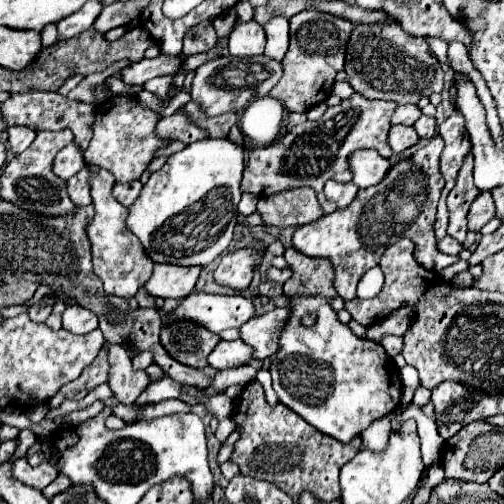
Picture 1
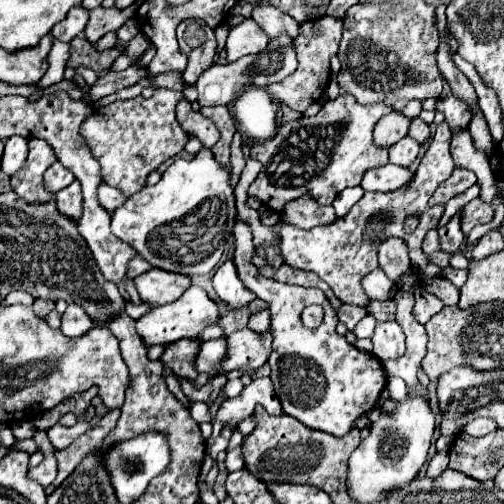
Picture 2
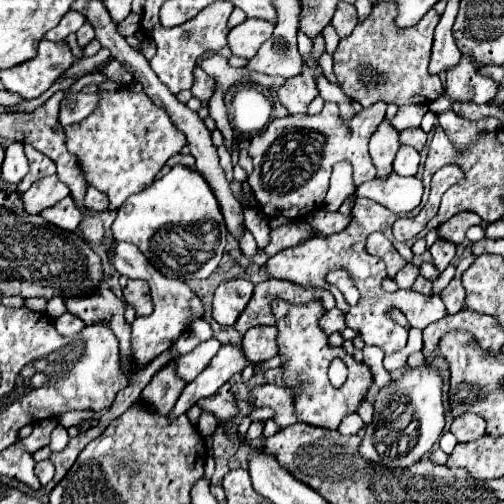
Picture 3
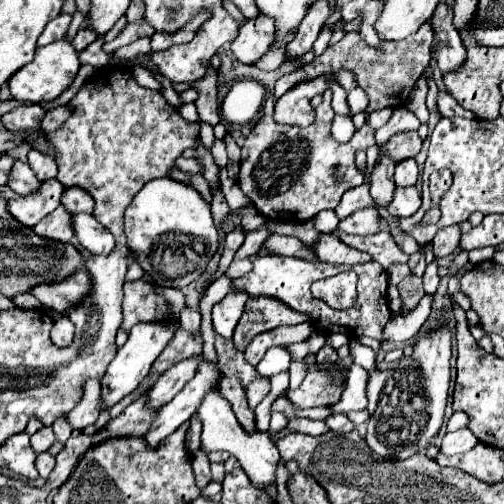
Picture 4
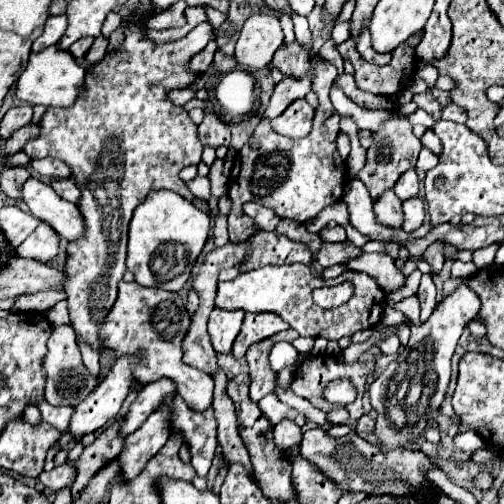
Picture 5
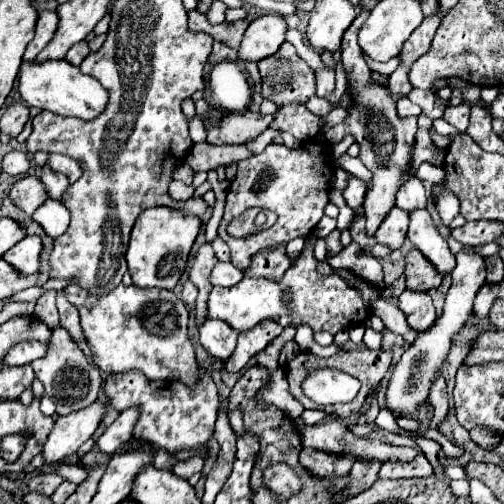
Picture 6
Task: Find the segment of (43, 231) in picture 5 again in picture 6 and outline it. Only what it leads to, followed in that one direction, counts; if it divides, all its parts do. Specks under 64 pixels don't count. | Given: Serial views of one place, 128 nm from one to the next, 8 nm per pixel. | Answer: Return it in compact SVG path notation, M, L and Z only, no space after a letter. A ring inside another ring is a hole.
M26 236L20 244L14 244L2 258L18 268L22 274L32 274L40 268L40 252L42 252L42 238L40 236Z

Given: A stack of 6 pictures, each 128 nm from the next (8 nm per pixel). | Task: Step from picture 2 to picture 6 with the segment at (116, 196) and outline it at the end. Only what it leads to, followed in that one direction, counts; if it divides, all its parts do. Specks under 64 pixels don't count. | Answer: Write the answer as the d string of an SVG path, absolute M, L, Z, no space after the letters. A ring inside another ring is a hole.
M44 166L44 174L42 174L40 180L44 182L50 198L62 198L62 194L70 188L70 180L64 174L52 172L48 166Z

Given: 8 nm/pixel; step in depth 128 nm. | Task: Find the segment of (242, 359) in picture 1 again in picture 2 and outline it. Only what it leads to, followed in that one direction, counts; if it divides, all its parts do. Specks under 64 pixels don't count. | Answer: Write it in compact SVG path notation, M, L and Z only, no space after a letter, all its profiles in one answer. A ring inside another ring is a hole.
M226 338L204 342L196 358L196 368L200 372L212 372L212 368L216 368L216 364L220 364L220 360L226 356L226 350L228 350L226 346L228 346Z

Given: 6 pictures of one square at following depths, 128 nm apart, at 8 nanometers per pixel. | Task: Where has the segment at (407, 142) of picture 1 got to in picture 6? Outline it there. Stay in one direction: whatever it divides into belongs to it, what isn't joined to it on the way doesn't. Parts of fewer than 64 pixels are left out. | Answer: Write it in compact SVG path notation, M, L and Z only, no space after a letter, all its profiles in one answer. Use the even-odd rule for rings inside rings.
M410 176L398 190L396 194L396 206L410 212L414 208L426 208L426 192L422 186L422 180L416 176Z

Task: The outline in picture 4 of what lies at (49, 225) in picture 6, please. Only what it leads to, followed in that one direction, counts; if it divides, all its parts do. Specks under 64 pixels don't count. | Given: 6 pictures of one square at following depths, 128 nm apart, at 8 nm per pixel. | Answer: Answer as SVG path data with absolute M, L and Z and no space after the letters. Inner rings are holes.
M14 160L14 166L12 166L12 172L8 176L8 186L20 194L20 196L26 196L26 194L32 194L38 186L40 186L40 180L36 180L34 172L30 170L30 166L22 160ZM72 214L72 228L80 244L92 254L108 256L116 248L112 232L104 228L92 214Z

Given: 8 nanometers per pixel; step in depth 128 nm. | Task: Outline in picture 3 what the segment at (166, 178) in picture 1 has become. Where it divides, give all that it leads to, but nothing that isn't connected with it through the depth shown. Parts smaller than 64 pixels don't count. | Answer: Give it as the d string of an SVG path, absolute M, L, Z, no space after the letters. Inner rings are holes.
M176 164L164 178L140 194L132 194L116 212L112 236L130 242L166 276L178 280L208 278L220 264L226 246L226 224L210 184L184 164Z

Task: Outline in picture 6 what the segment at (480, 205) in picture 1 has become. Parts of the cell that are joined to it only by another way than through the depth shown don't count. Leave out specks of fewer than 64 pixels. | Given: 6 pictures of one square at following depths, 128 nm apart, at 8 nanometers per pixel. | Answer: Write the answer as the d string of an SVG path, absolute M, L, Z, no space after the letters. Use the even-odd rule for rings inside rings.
M410 250L406 256L406 288L410 290L430 290L440 286L442 278L440 272L436 272L436 268L432 268L432 264L428 264L428 260L424 260L424 254L418 250Z

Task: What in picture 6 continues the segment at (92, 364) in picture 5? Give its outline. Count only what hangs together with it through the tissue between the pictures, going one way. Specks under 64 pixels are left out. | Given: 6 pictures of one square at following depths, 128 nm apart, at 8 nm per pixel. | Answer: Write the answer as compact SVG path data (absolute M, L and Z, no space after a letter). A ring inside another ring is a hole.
M58 294L56 304L58 304L58 312L60 312L60 326L66 328L72 338L84 340L84 332L80 328L80 314L76 312L76 306L68 304L64 294Z

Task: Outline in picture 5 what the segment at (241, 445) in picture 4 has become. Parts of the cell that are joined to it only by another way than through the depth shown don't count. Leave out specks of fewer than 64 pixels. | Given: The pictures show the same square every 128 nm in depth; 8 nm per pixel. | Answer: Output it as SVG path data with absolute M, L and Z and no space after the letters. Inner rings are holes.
M122 280L118 300L112 306L110 314L106 316L100 336L104 338L104 346L116 350L116 356L142 352L142 360L134 372L138 382L148 384L162 376L168 376L176 382L176 392L184 398L184 402L192 410L204 412L212 404L214 380L206 372L200 372L182 362L180 342L186 336L188 326L190 326L190 316L178 292L166 292L160 288L144 288L136 282Z

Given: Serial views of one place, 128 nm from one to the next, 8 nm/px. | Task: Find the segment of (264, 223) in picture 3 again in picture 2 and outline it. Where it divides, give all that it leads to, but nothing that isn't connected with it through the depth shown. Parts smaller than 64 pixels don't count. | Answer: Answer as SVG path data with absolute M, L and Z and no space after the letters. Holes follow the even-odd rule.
M234 134L230 162L232 162L232 176L230 176L230 180L232 180L232 186L234 186L238 182L238 178L240 178L240 172L244 168L244 164L246 164L246 158L242 154L242 136L240 134Z

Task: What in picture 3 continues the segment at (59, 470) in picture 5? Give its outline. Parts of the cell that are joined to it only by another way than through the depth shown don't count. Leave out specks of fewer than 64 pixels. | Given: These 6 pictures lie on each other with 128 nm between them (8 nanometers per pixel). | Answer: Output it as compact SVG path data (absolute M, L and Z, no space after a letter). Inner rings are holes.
M42 460L42 462L38 462L34 470L36 470L36 476L40 478L40 482L42 482L44 486L54 478L54 466L52 466L50 460Z

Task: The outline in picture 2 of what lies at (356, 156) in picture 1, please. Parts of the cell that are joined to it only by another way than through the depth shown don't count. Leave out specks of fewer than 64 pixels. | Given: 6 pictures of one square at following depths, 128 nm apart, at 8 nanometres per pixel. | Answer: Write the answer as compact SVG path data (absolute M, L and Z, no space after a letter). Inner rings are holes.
M386 164L364 172L360 186L364 192L390 192L408 184L410 178L412 178L412 172L408 168Z

